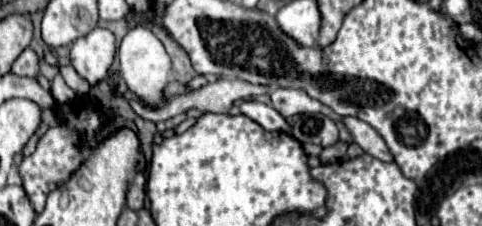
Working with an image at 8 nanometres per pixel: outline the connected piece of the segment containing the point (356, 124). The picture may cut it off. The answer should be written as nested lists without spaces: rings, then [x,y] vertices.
[[[345,117],[345,127],[351,131],[355,143],[359,143],[365,153],[369,153],[369,155],[373,155],[373,157],[377,157],[379,161],[385,161],[385,163],[395,161],[391,151],[383,143],[381,135],[371,125],[367,125],[367,123],[363,123],[361,119],[355,119],[355,117]]]

